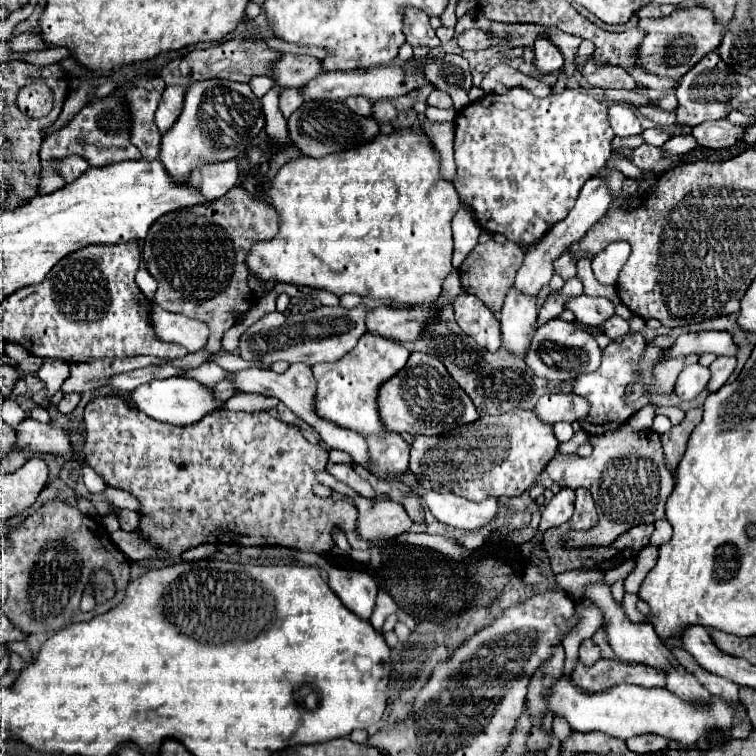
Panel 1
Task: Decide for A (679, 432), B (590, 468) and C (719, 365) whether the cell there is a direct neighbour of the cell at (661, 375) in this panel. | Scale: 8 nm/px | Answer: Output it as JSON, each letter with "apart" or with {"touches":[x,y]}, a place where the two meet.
{"A":"apart","B":"apart","C":"apart"}

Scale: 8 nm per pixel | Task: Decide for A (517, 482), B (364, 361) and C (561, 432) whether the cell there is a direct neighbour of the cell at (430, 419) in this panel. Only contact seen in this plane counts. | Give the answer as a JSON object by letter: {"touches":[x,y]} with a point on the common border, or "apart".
{"A":{"touches":[434,435]},"B":{"touches":[379,391]},"C":"apart"}

